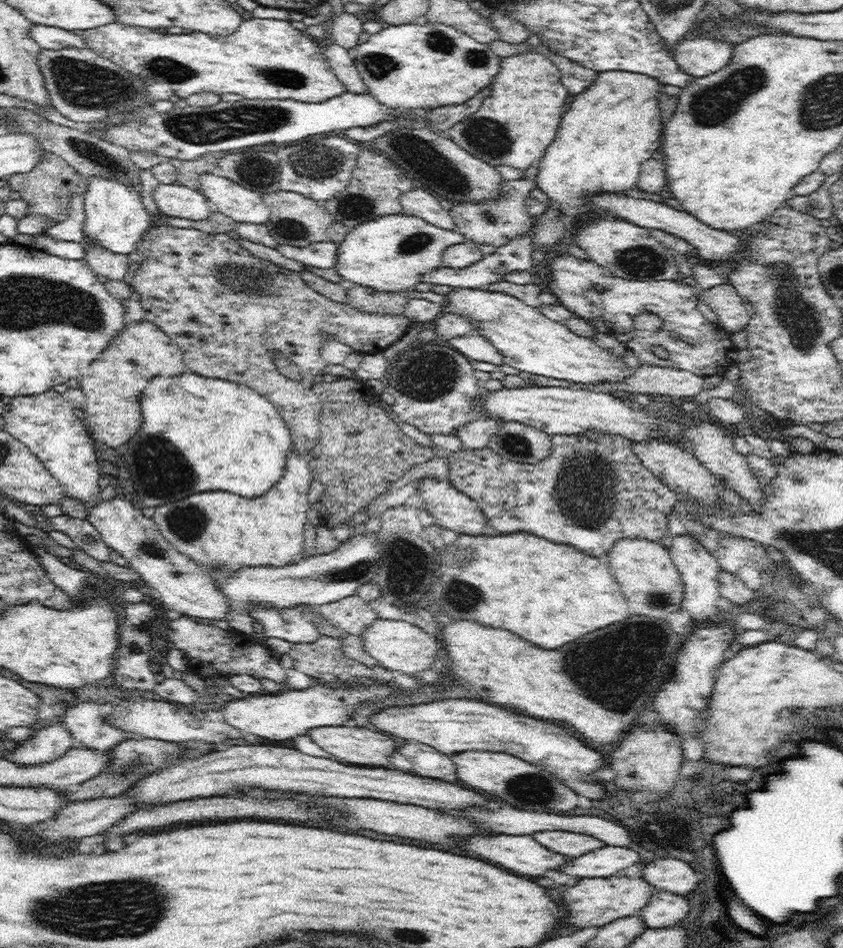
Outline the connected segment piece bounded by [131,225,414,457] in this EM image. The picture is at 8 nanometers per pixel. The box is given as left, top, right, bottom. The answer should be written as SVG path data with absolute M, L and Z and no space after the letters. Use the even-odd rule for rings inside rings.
M161 225L157 227L151 227L148 229L142 237L142 240L138 242L134 251L142 252L146 258L137 264L137 270L134 274L133 281L131 282L134 292L139 294L139 303L145 313L145 319L152 321L158 325L171 339L180 347L180 353L184 359L183 372L196 373L208 378L220 378L226 379L232 382L245 384L252 388L252 390L258 392L258 394L274 404L277 411L281 414L282 420L287 424L289 433L291 434L292 450L298 451L300 455L306 457L306 454L311 453L311 450L317 445L319 439L319 426L322 414L322 405L317 397L317 394L311 389L312 378L314 375L319 374L325 365L322 355L320 354L321 342L324 337L334 337L342 341L342 344L346 344L352 348L356 353L365 354L378 354L383 353L384 349L390 346L393 342L400 339L406 332L410 331L414 327L414 322L405 315L405 313L382 314L382 313L368 313L366 311L360 311L353 306L350 306L347 302L341 303L326 297L318 293L318 291L312 290L306 284L306 281L301 278L301 274L298 272L292 272L292 270L286 270L286 268L280 268L271 261L258 258L258 256L252 255L247 249L244 249L238 239L228 236L226 233L210 234L206 231L198 229L181 229L174 228L170 225ZM273 351L279 351L285 357L290 358L298 368L300 368L302 379L295 381L282 375L276 365L274 365L274 353Z

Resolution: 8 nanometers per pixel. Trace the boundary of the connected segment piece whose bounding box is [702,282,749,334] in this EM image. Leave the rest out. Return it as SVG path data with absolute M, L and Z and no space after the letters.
M729 282L713 286L702 292L705 304L715 312L718 323L730 334L745 330L749 315L737 290Z

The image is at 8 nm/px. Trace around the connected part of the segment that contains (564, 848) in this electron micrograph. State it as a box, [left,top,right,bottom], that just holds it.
[536,830,606,858]

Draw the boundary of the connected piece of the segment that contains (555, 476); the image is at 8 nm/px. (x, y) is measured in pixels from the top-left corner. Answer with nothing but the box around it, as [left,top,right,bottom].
[391,414,678,557]

